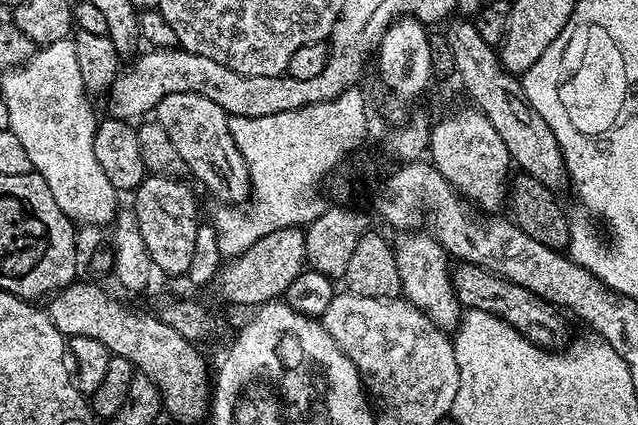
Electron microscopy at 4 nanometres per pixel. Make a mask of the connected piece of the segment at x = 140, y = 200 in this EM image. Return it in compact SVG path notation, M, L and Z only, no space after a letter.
M161 174L147 176L139 183L132 195L131 211L138 222L147 252L159 264L166 276L188 275L195 249L197 198L188 186L188 181L179 178L164 178Z

